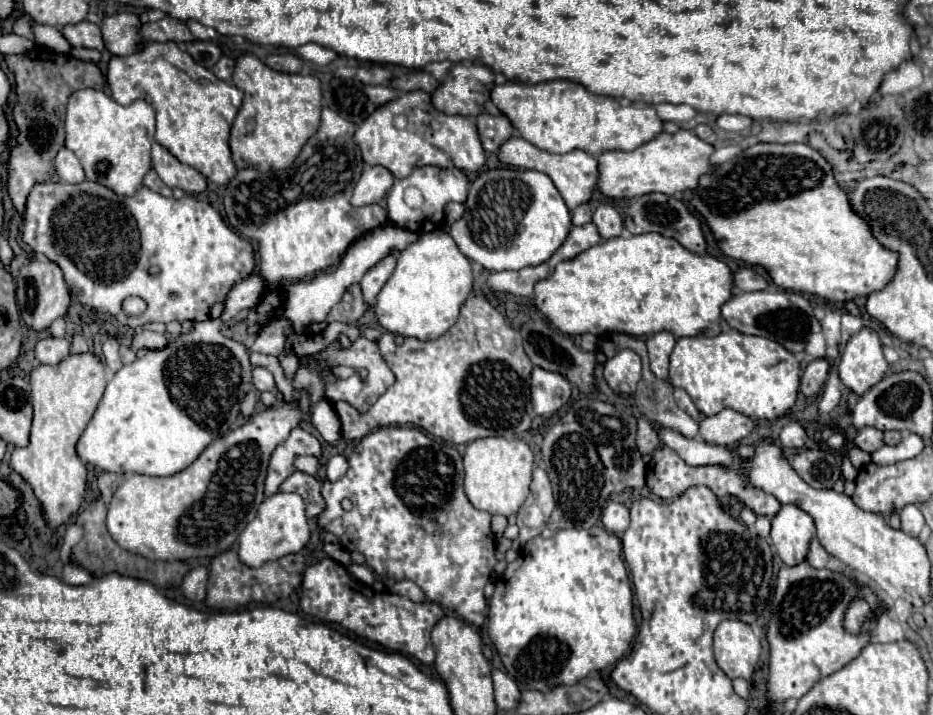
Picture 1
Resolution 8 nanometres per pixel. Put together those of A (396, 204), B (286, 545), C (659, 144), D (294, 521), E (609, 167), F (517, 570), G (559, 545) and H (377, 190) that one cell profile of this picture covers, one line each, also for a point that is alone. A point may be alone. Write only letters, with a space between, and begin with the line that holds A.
A
B D
C E
F G
H

